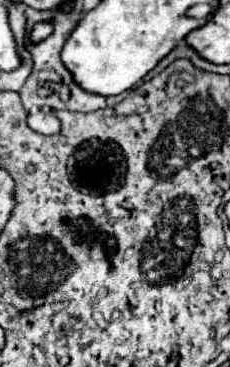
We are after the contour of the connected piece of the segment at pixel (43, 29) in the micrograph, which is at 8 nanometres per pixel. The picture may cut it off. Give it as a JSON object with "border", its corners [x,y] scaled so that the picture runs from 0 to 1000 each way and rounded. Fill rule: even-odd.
{"border":[[[230,54],[161,60],[161,65],[143,71],[143,82],[126,87],[126,114],[135,114],[135,120],[170,120],[170,114],[187,114],[196,104],[213,104],[213,98],[230,93],[230,82],[239,82]]]}

